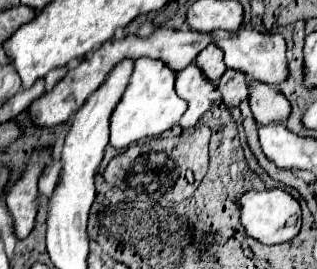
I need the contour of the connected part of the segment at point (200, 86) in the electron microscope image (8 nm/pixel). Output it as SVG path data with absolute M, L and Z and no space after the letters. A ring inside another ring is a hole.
M189 64L185 70L177 72L175 92L189 104L187 112L181 116L181 128L193 128L199 118L211 108L209 92L213 92L213 84L201 74L195 64Z

